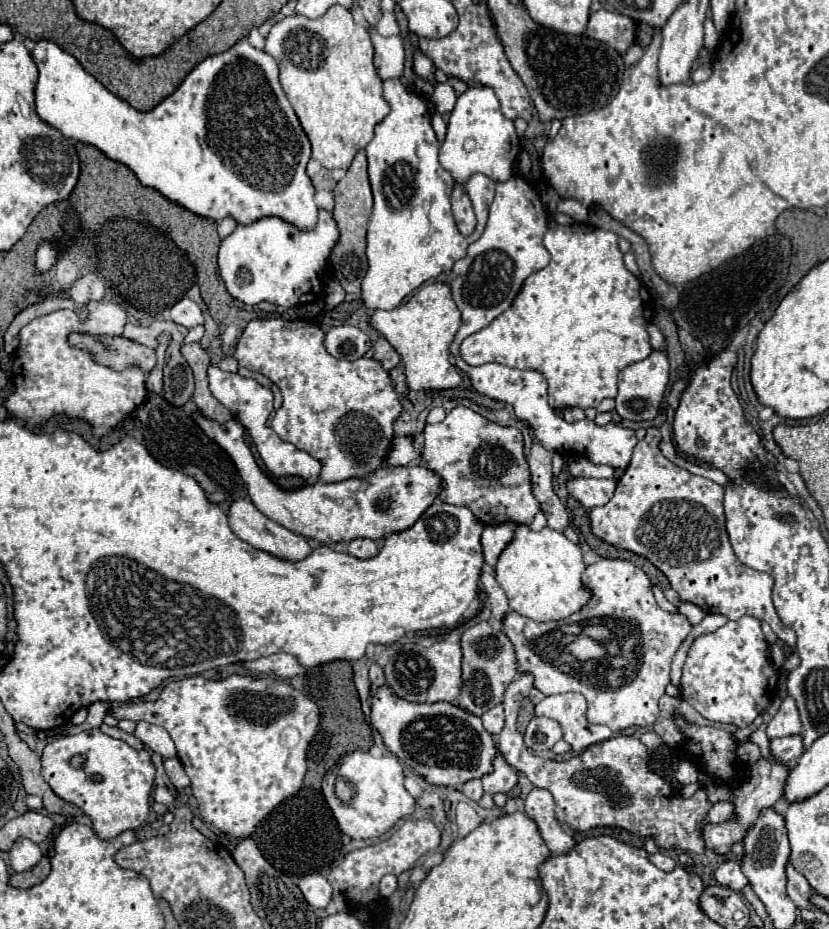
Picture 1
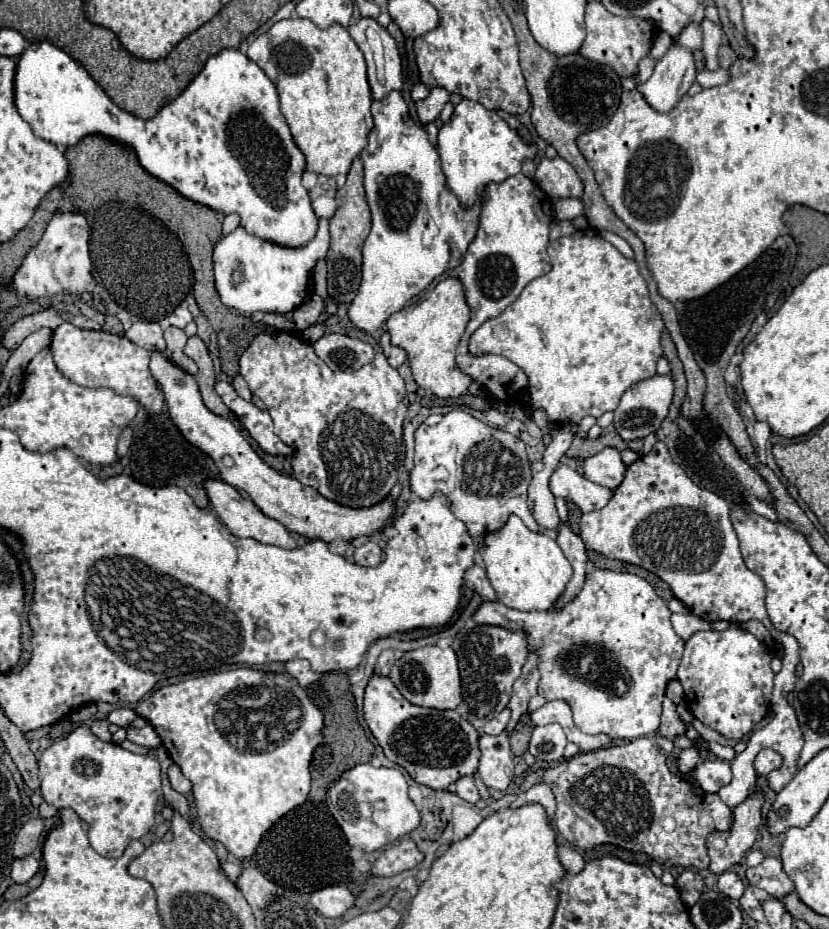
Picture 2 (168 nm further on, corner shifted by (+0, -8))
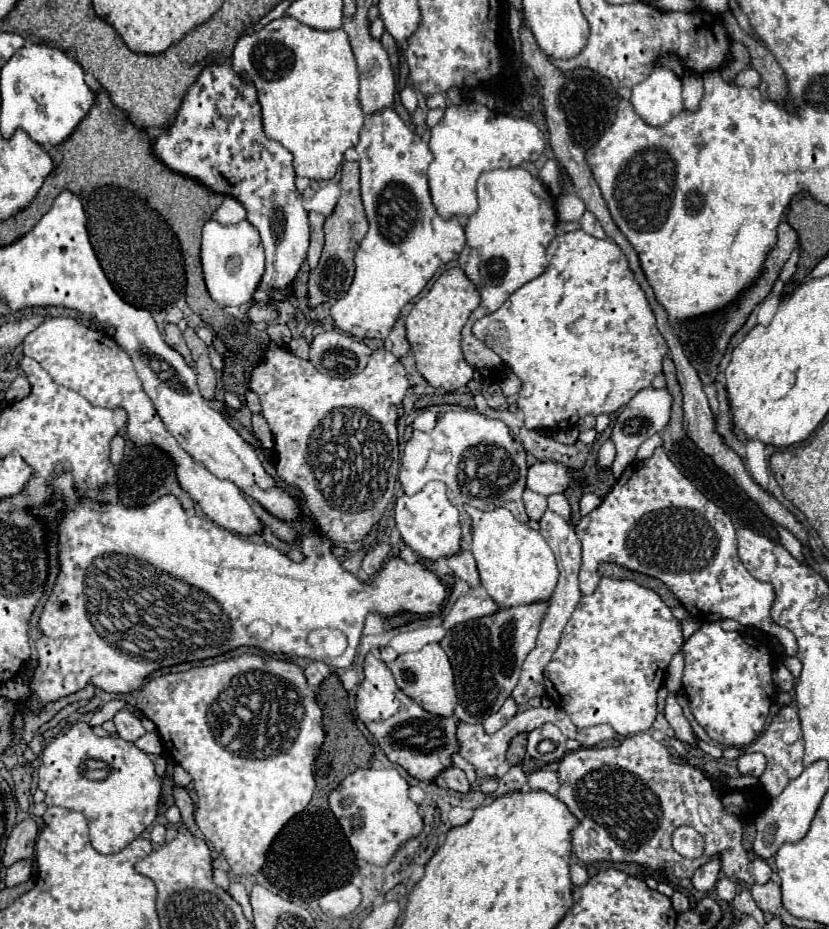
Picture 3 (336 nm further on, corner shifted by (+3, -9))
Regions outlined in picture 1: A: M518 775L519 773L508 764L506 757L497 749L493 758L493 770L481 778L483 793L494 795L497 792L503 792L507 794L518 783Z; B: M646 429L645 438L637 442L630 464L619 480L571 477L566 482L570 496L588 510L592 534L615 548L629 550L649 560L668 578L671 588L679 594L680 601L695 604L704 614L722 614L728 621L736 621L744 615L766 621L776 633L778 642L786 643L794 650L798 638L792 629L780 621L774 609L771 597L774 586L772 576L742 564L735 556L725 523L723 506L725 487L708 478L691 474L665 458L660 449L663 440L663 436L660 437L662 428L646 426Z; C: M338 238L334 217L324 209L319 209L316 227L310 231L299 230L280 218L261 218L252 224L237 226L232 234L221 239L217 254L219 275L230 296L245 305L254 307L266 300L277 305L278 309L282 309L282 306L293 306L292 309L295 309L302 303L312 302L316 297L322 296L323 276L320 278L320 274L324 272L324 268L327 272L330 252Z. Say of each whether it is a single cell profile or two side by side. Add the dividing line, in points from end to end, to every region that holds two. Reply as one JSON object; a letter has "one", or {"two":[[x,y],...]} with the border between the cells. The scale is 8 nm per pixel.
{"A":"one","B":{"two":[[617,480],[613,494],[609,499],[602,505],[591,507],[588,510]]},"C":"one"}

